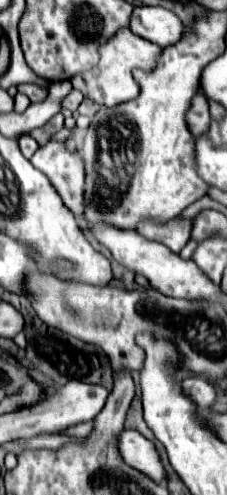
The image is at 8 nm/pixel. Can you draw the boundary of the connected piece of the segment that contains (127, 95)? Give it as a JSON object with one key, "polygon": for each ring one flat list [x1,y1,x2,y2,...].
{"polygon":[[120,30,116,36,112,36,104,46,100,46,100,62,94,70,82,72,72,78,72,86,80,90,84,96,92,98,94,102,102,106,118,106,120,102,128,102,136,98,138,94,138,82,132,76,134,68,140,70,154,70,158,64,158,56,162,54,162,48,132,34,130,30]]}

